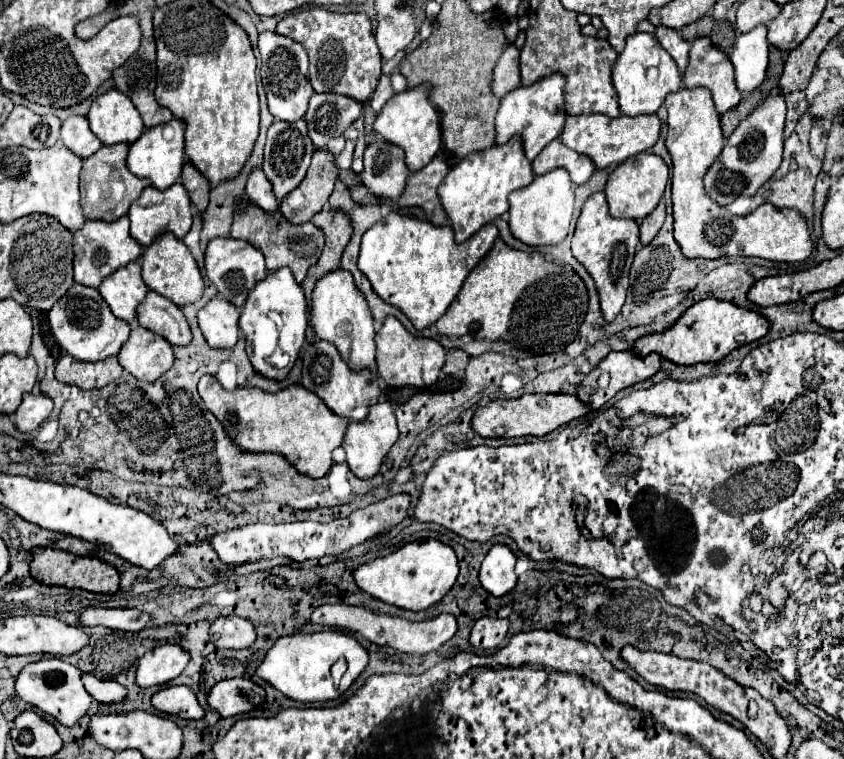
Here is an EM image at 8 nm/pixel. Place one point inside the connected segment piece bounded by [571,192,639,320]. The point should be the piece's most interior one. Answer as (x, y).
(604, 245)

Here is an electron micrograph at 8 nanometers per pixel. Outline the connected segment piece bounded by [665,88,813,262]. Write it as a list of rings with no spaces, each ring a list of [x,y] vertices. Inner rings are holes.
[[[683,88],[665,100],[669,118],[667,118],[667,150],[673,158],[673,218],[675,218],[675,240],[681,252],[687,258],[725,258],[725,256],[757,256],[773,262],[801,262],[805,260],[811,250],[813,242],[809,238],[809,230],[805,218],[795,210],[777,210],[771,204],[761,204],[753,212],[745,216],[731,216],[723,212],[723,206],[715,204],[703,190],[703,174],[711,166],[711,162],[719,156],[721,148],[725,146],[725,136],[721,134],[719,114],[715,112],[715,104],[711,100],[711,92],[707,88]]]

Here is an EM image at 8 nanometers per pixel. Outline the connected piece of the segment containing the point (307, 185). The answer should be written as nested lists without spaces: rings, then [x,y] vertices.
[[[315,148],[311,166],[303,184],[299,184],[297,194],[301,196],[301,204],[291,204],[287,198],[281,200],[279,210],[291,224],[309,222],[313,214],[317,214],[325,204],[329,194],[333,192],[339,168],[335,168],[335,156],[325,148]]]

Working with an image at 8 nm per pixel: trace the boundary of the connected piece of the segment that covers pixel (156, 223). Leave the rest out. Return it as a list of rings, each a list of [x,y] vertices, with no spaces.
[[[175,182],[167,190],[157,190],[157,188],[149,186],[131,204],[129,218],[131,218],[131,236],[141,246],[149,246],[153,242],[153,238],[163,232],[173,232],[177,238],[183,238],[191,228],[191,200],[187,196],[187,190],[179,182]]]

